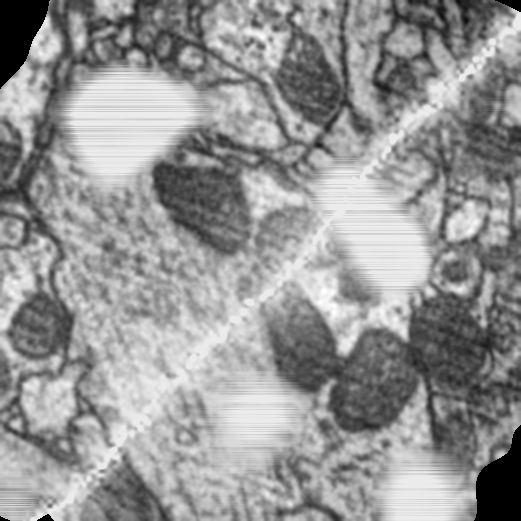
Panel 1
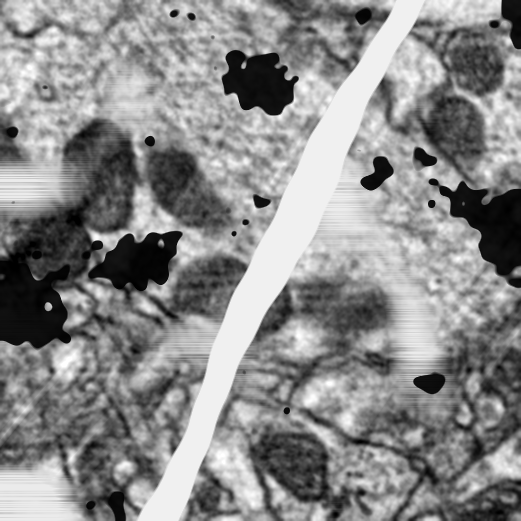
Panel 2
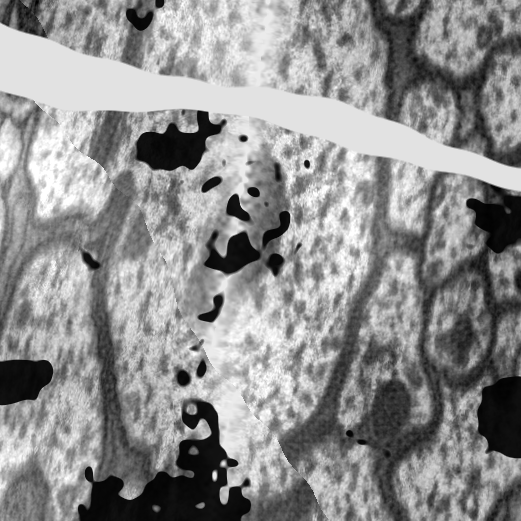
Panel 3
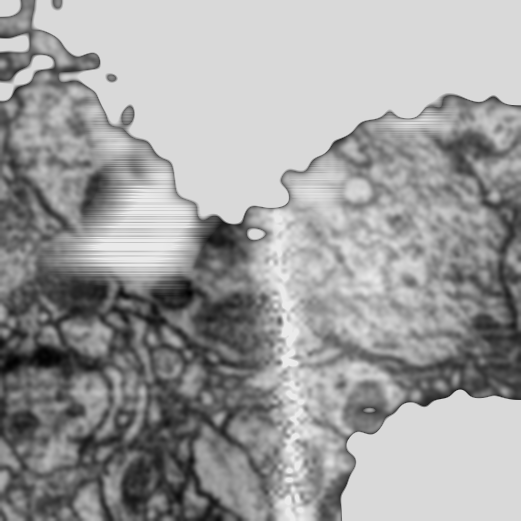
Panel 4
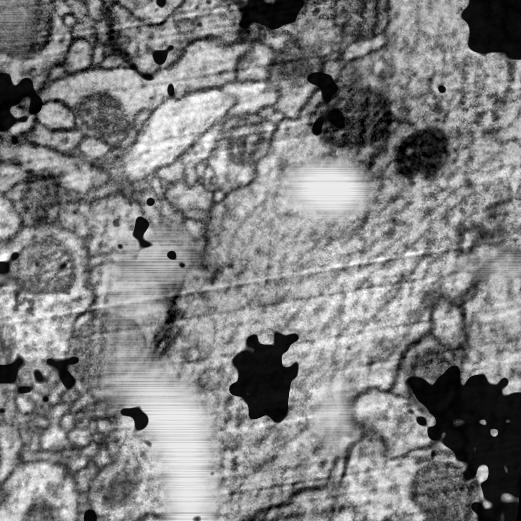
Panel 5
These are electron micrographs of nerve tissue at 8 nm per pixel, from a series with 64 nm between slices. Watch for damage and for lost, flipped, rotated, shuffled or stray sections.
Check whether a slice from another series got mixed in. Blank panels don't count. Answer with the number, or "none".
3

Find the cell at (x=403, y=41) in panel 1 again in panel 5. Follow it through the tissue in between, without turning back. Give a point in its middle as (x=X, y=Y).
(x=1, y=222)

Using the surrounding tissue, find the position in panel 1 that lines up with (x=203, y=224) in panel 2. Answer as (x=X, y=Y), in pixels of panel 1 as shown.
(x=291, y=295)

